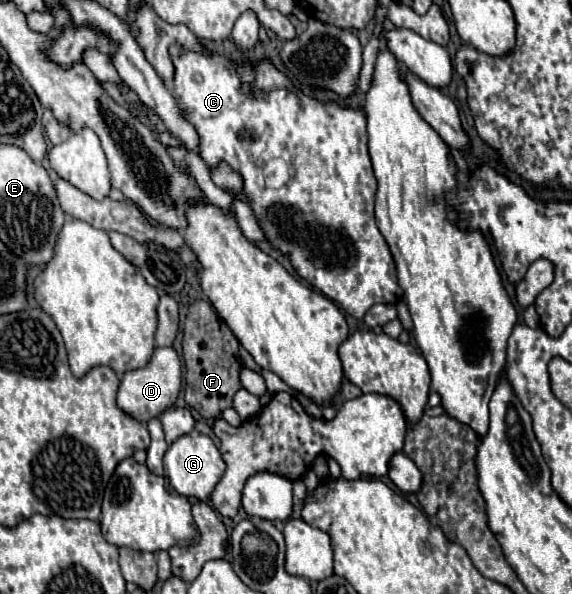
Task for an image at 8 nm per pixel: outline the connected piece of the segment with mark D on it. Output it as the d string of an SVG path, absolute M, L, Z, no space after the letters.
M155 348L153 358L145 368L123 374L117 392L117 406L135 420L139 420L141 424L147 424L147 420L157 418L161 412L165 412L177 402L179 390L181 390L181 360L177 352L173 348Z

